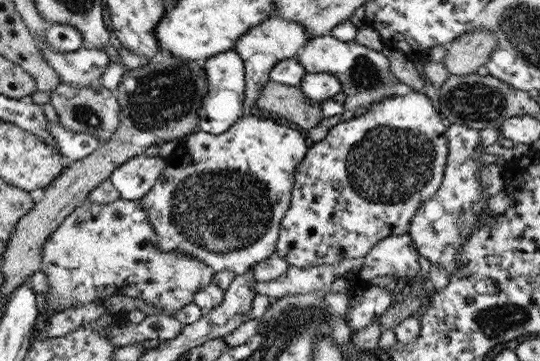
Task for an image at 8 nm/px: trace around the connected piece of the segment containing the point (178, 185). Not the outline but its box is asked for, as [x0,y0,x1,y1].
[140,113,309,276]

